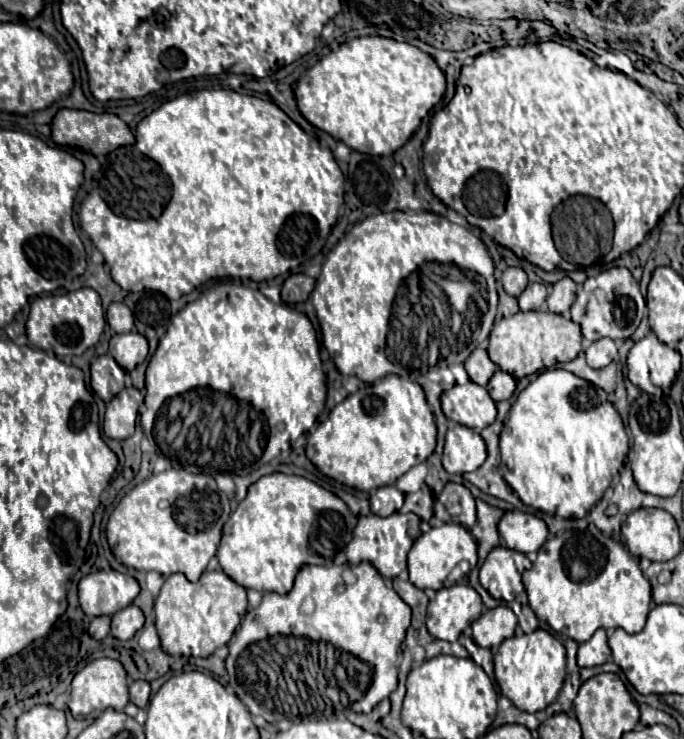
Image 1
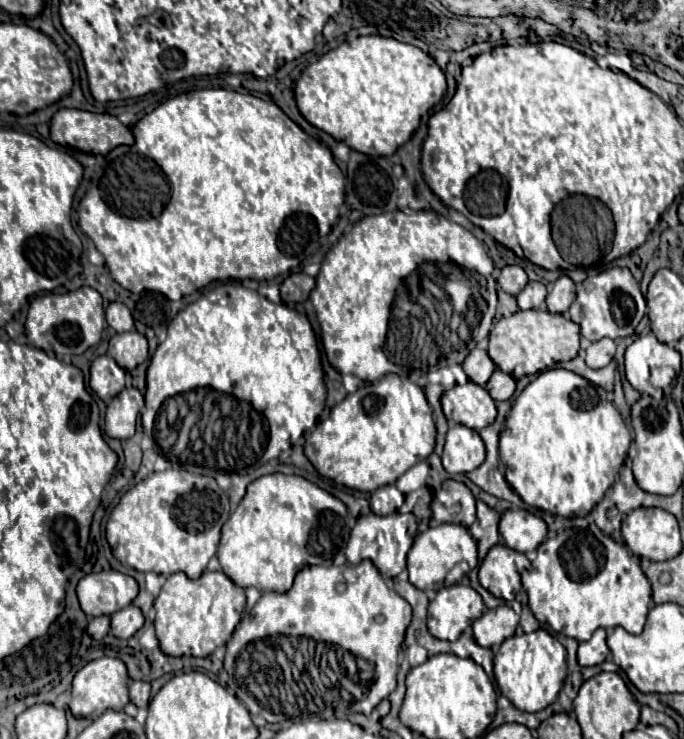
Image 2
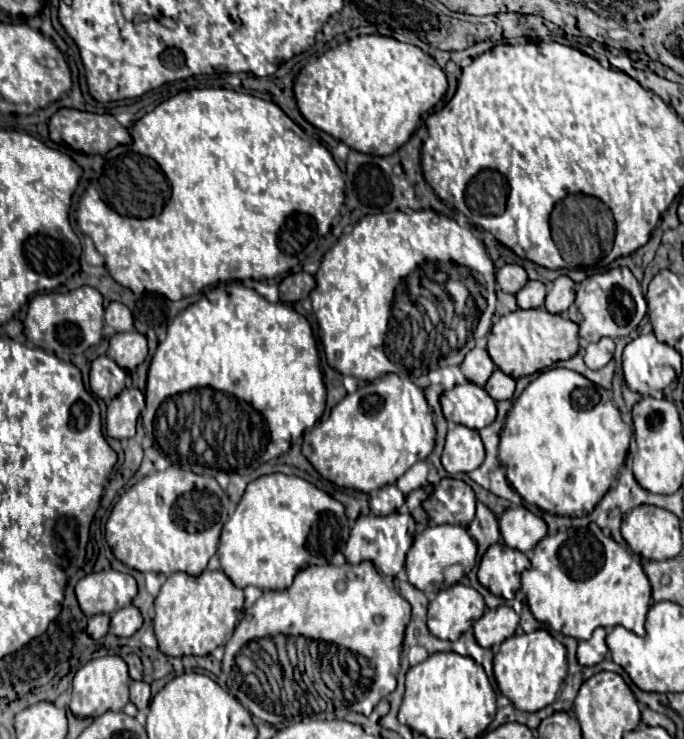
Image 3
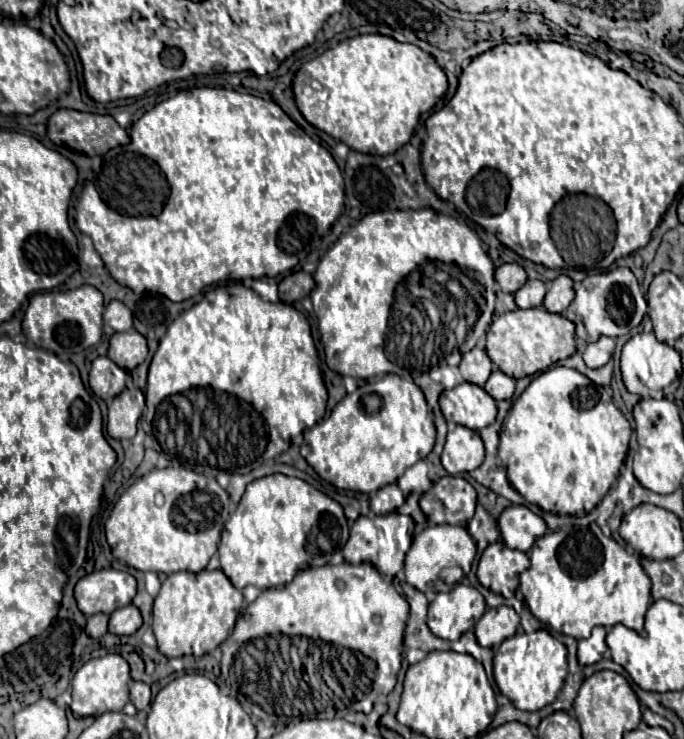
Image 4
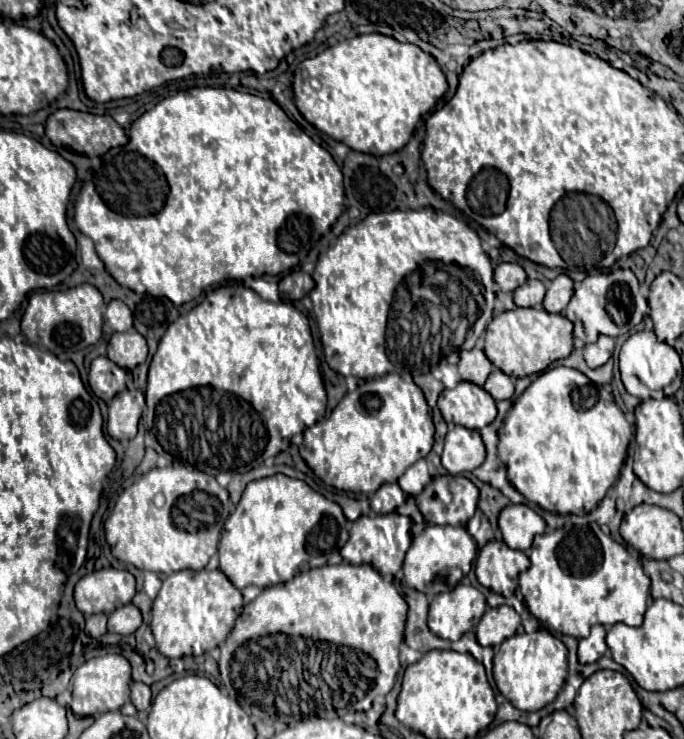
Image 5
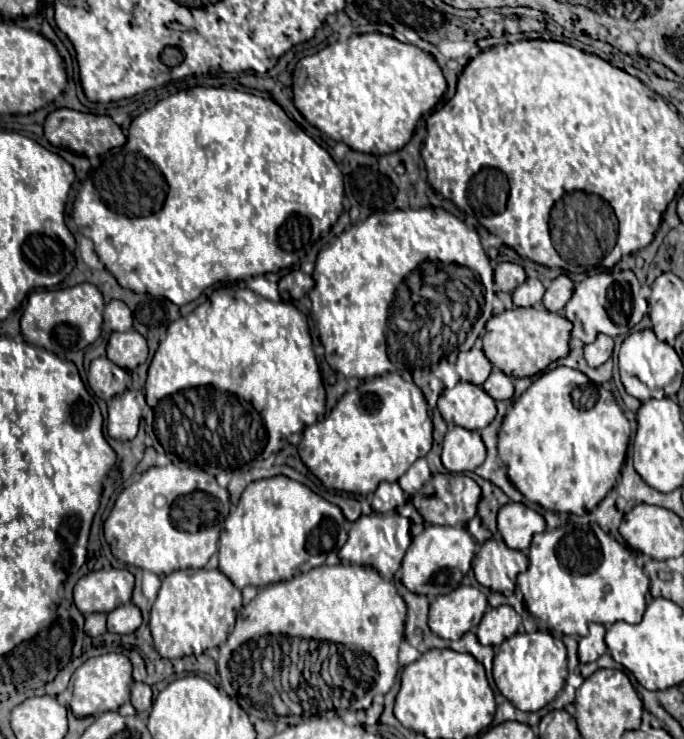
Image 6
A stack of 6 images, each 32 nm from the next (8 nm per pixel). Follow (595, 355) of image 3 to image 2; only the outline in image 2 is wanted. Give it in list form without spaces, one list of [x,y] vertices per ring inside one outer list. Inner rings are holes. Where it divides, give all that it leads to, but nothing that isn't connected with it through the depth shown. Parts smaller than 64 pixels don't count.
[[[602,338],[586,348],[586,364],[590,368],[604,368],[614,358],[616,344],[610,338]]]

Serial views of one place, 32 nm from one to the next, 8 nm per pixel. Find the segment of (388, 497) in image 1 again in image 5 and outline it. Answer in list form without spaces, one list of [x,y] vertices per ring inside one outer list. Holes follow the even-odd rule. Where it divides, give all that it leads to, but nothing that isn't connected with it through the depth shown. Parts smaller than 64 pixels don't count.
[[[382,484],[370,498],[370,506],[376,514],[388,514],[394,512],[398,506],[402,506],[406,500],[406,494],[398,484]]]

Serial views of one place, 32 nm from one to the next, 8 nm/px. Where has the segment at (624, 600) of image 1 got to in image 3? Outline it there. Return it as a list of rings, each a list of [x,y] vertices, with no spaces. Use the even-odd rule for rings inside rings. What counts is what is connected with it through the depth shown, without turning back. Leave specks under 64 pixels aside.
[[[596,524],[586,528],[570,528],[556,532],[552,536],[544,536],[536,548],[532,558],[532,568],[522,572],[522,592],[526,596],[526,604],[538,622],[550,626],[556,632],[572,636],[576,640],[588,640],[594,628],[604,626],[612,628],[622,624],[624,628],[644,634],[644,620],[650,608],[650,580],[642,570],[640,556],[630,554],[612,538],[604,536]]]

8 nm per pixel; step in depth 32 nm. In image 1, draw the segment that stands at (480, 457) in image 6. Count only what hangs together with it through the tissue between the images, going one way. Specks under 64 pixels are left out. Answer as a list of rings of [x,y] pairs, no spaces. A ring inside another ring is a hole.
[[[462,424],[448,428],[442,464],[448,474],[466,474],[480,468],[486,460],[486,444],[482,436]]]

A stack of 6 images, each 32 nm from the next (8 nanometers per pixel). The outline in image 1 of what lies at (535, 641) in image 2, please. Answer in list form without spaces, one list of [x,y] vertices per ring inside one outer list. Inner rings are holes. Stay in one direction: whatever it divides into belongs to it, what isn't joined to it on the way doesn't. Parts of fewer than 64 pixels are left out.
[[[546,630],[512,636],[500,644],[498,654],[494,656],[494,674],[502,696],[524,712],[538,712],[552,704],[562,688],[566,678],[566,650]]]

